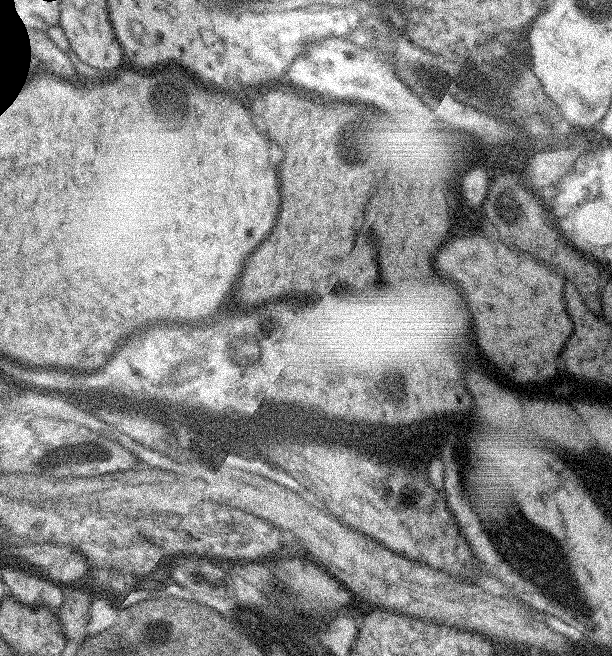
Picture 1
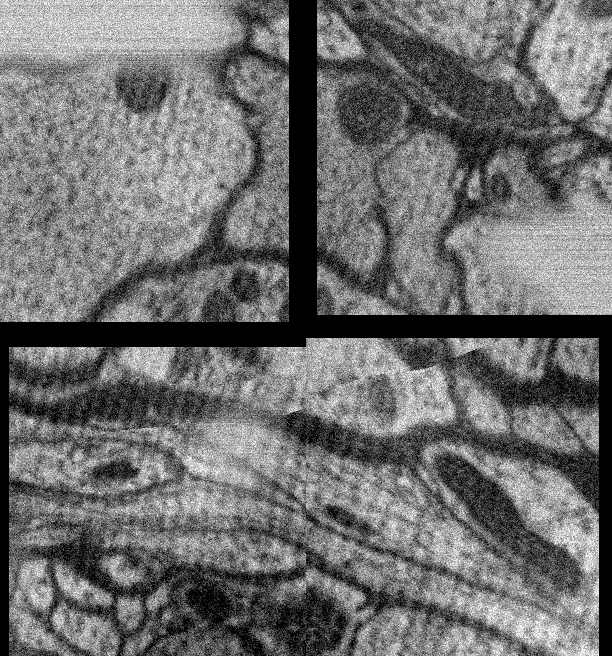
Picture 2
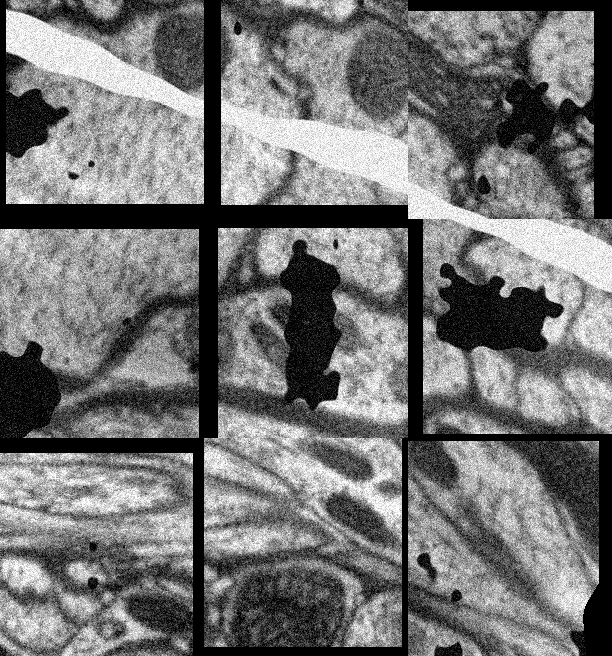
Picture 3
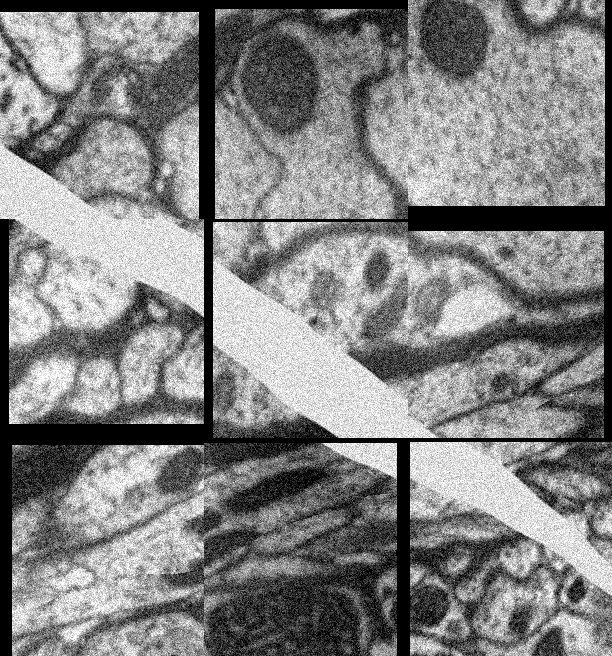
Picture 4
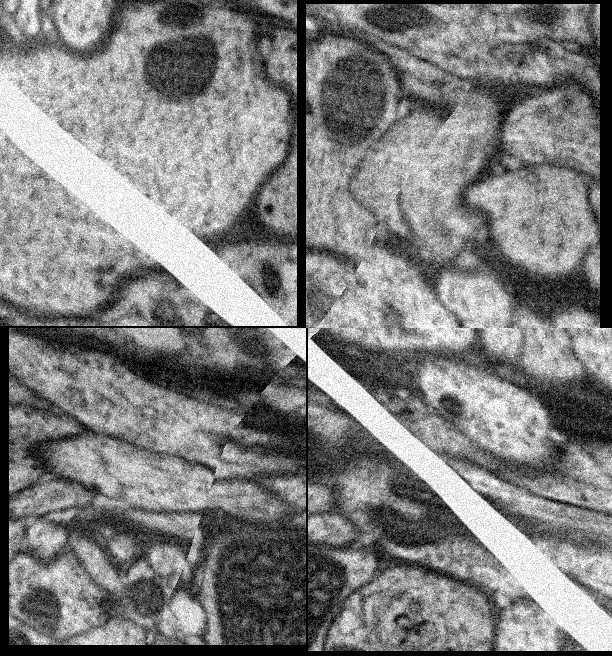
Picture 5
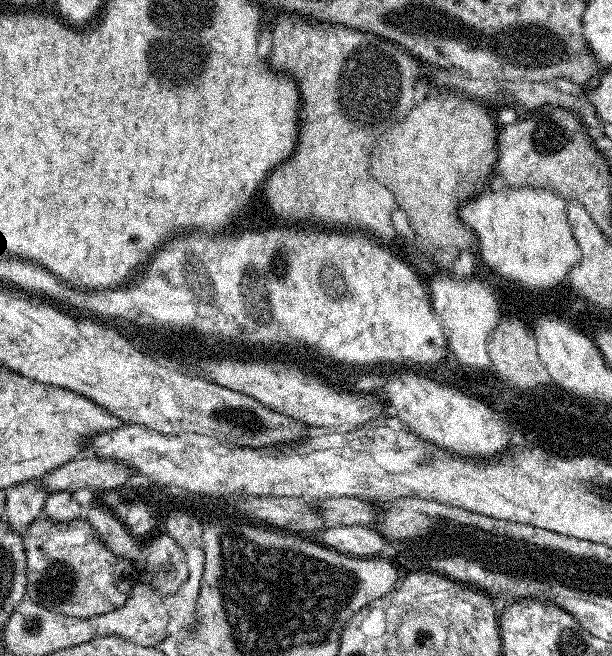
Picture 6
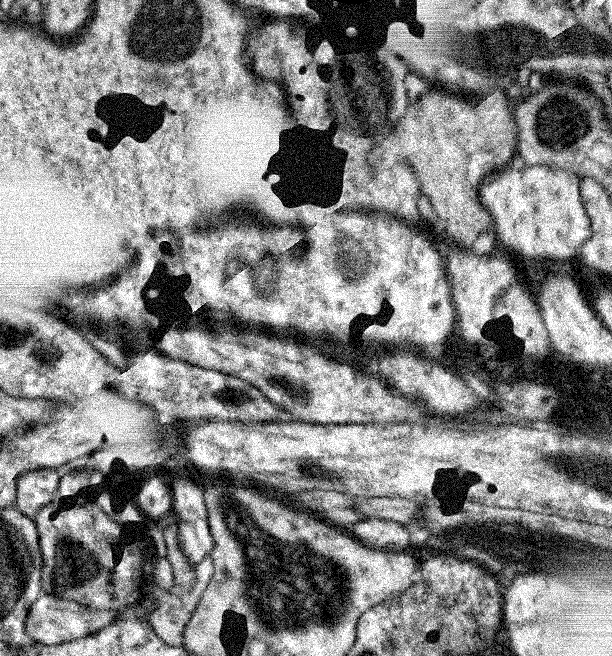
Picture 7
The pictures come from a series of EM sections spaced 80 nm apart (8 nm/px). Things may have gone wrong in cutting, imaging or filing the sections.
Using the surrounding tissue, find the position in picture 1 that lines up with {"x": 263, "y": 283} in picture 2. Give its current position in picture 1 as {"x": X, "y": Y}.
{"x": 285, "y": 317}

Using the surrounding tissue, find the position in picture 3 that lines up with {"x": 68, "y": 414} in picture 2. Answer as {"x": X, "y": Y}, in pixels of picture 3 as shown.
{"x": 60, "y": 432}

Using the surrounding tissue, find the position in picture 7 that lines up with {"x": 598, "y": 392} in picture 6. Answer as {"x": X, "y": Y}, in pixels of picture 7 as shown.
{"x": 609, "y": 377}

